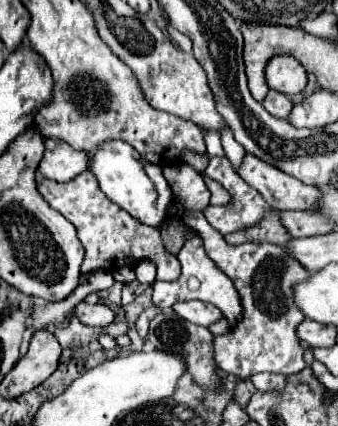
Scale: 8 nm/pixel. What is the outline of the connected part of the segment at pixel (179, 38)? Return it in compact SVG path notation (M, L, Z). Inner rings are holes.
M166 23L166 31L168 31L168 35L178 43L178 47L182 49L182 51L188 51L188 53L192 53L192 49L190 49L190 39L186 37L186 35L182 35L180 31L176 31L170 23Z

